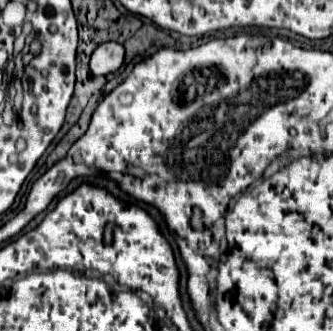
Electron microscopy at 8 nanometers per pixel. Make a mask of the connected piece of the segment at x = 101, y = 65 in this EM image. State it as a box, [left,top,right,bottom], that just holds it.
[90,43,124,75]

